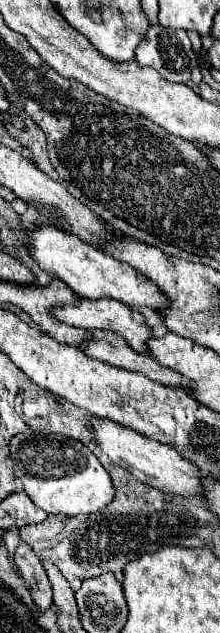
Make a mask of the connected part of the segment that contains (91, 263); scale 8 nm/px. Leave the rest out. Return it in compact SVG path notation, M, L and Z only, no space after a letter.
M43 223L33 233L27 231L27 239L29 239L29 247L33 251L33 257L39 261L41 269L55 271L57 277L61 281L65 281L83 299L111 297L111 299L119 299L125 305L149 307L157 313L165 311L171 305L169 297L165 293L161 293L161 289L151 279L147 279L145 275L135 271L131 265L125 265L123 261L117 261L115 257L111 257L95 247L89 247L75 235L67 235L67 233L59 231L57 227Z

